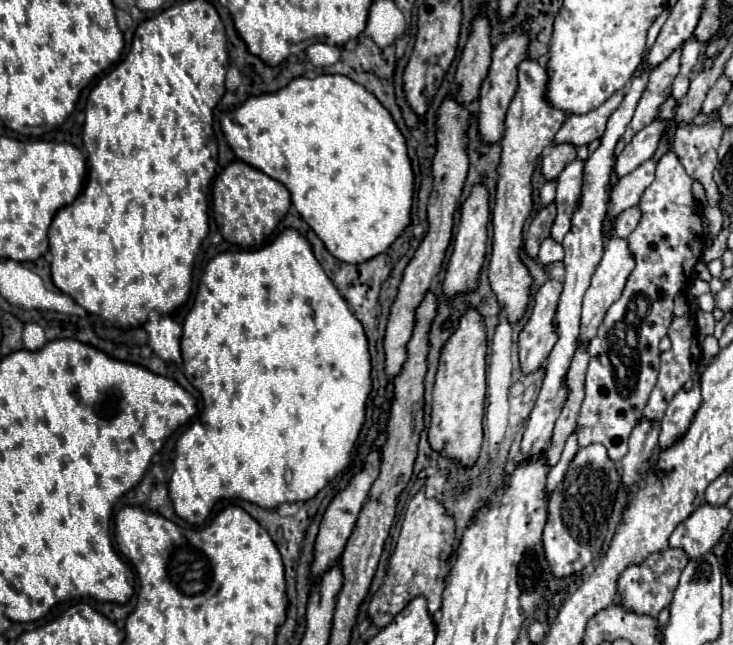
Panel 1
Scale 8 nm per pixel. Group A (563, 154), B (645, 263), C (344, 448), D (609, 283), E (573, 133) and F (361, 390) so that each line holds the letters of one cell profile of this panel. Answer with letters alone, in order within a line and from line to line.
A
B
C F
D
E

